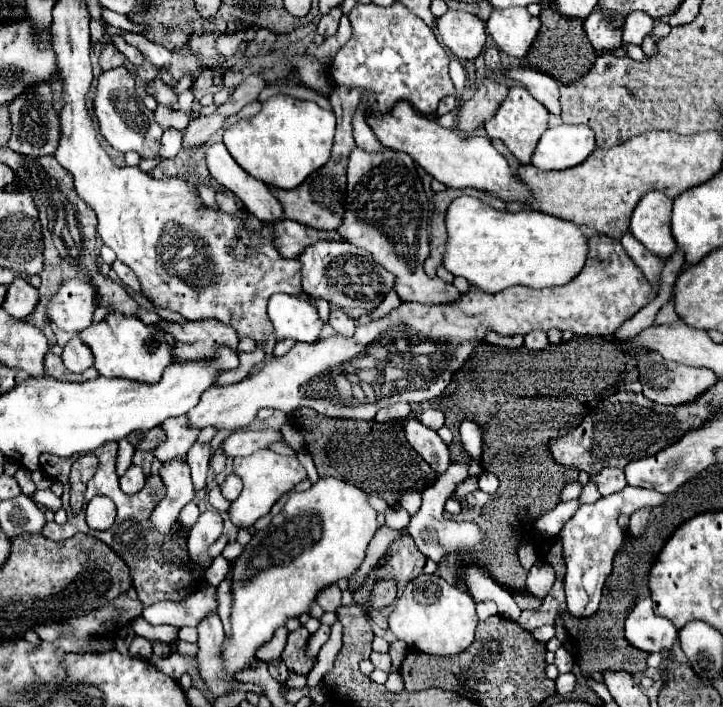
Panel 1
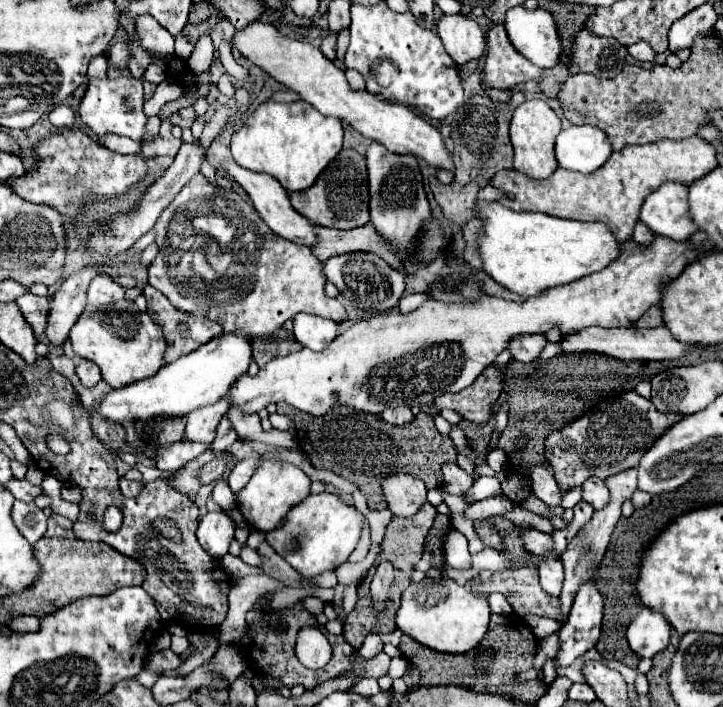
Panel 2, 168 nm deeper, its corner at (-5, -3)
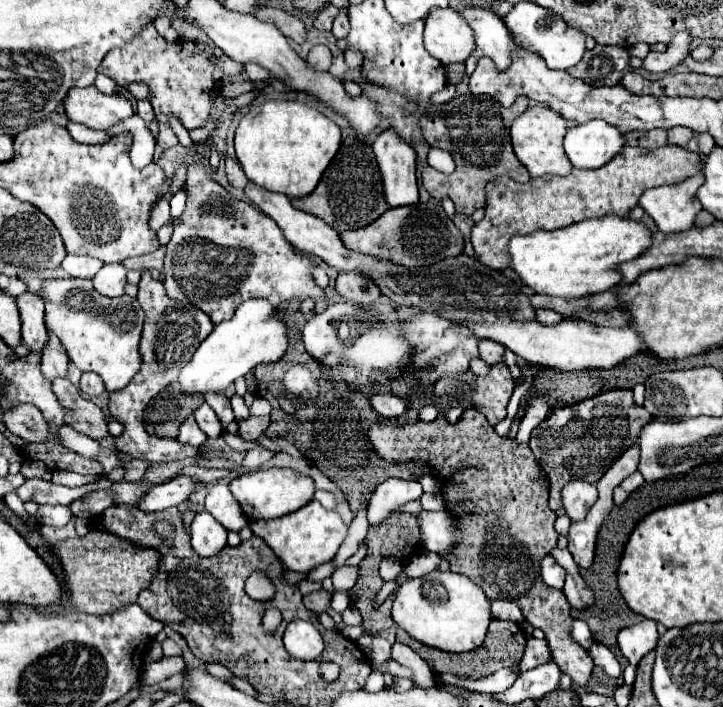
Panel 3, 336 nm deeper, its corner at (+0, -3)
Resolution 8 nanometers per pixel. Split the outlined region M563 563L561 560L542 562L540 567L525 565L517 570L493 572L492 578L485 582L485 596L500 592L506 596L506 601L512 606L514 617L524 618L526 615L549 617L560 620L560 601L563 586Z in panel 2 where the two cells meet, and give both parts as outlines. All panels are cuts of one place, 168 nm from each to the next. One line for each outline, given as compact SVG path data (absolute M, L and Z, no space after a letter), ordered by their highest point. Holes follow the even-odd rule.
M561 560L542 562L537 571L542 590L554 597L559 597L564 578L563 563L561 563Z
M525 565L517 570L493 572L492 578L483 587L485 596L500 592L512 606L514 617L526 615L549 617L560 620L559 597L542 590L537 567Z

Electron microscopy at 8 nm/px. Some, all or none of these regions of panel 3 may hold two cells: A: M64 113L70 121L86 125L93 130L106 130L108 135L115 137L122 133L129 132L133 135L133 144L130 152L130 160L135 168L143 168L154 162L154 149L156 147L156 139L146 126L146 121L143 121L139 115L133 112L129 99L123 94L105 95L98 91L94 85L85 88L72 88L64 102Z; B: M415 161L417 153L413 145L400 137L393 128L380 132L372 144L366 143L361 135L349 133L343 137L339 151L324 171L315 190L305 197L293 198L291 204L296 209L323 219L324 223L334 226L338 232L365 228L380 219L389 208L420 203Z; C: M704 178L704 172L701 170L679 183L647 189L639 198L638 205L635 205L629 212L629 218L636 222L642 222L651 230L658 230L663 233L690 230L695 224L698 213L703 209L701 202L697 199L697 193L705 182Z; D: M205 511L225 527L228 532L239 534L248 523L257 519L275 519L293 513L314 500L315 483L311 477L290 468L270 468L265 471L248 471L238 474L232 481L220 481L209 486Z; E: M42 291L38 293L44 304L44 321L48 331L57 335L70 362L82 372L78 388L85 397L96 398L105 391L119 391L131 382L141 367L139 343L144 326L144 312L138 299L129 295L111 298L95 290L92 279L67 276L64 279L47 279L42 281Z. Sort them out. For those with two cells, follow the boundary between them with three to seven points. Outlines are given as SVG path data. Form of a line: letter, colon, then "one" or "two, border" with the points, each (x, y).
A: two, border (134, 114), (123, 118), (105, 129)
B: two, border (372, 144), (373, 157), (381, 176), (384, 199), (389, 207)
C: two, border (638, 203), (652, 219), (656, 229)
D: two, border (227, 482), (230, 493), (239, 503), (249, 521)
E: two, border (82, 372), (94, 372), (101, 379), (106, 390)

